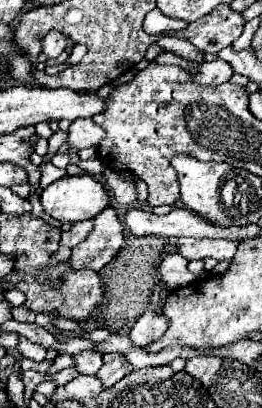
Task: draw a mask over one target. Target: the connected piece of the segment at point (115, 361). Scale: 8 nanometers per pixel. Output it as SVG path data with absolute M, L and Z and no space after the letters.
M103 354L103 366L97 374L97 378L103 380L103 386L109 388L115 382L119 382L125 374L129 374L133 366L121 356L121 354Z

